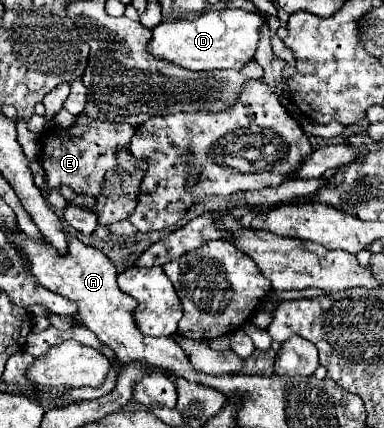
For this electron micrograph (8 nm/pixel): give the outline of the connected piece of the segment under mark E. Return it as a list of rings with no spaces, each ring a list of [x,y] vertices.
[[[79,114],[75,118],[73,126],[69,126],[65,130],[53,128],[51,136],[45,136],[49,140],[41,140],[41,150],[37,154],[37,160],[45,172],[45,184],[49,188],[69,186],[77,194],[91,196],[103,194],[105,172],[119,170],[117,150],[127,148],[133,134],[135,134],[135,128],[131,124],[97,120],[87,114]]]

